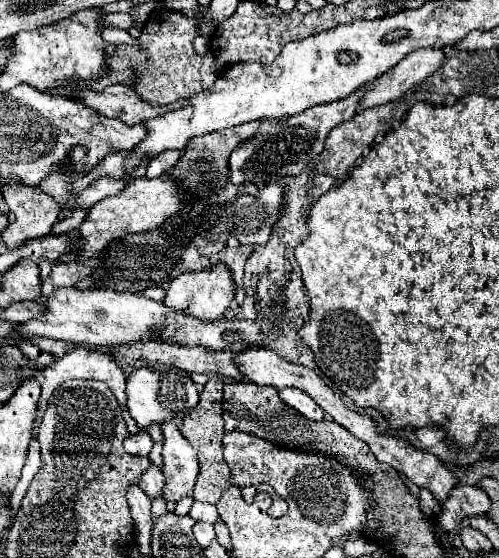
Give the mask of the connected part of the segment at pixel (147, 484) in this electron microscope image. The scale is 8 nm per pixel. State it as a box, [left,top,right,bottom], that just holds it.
[138,463,164,499]

